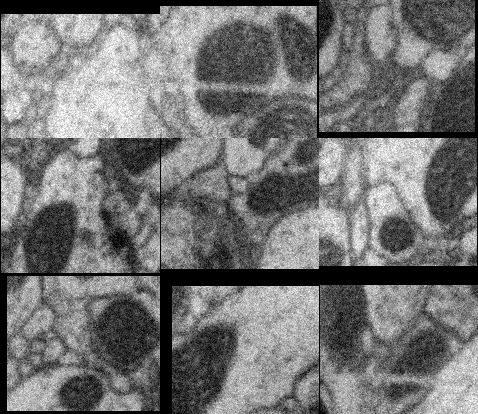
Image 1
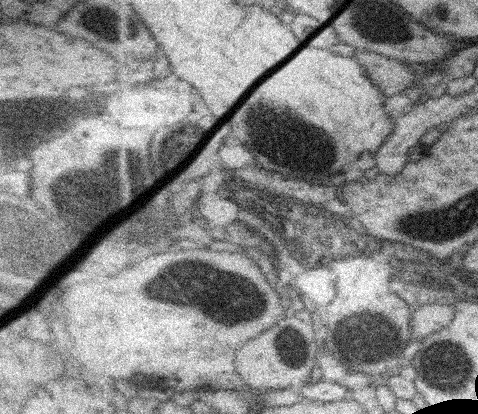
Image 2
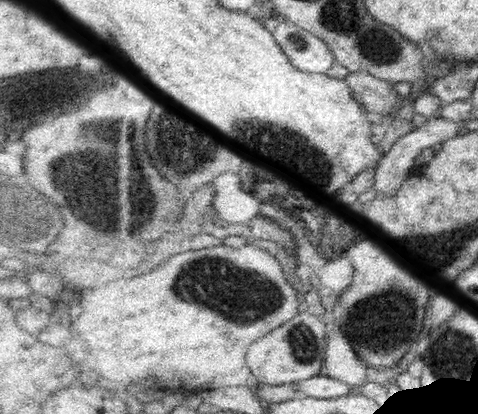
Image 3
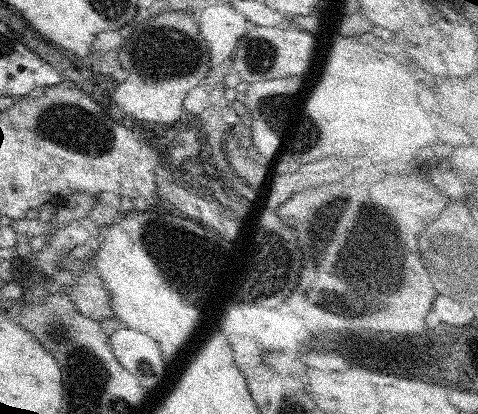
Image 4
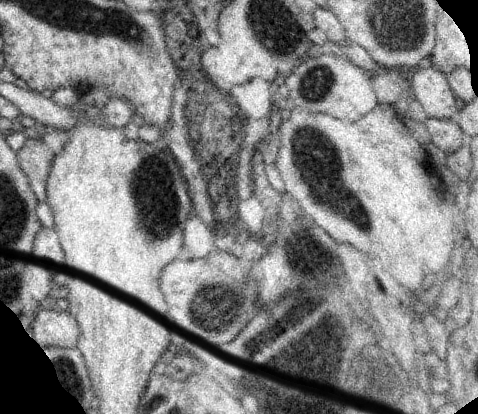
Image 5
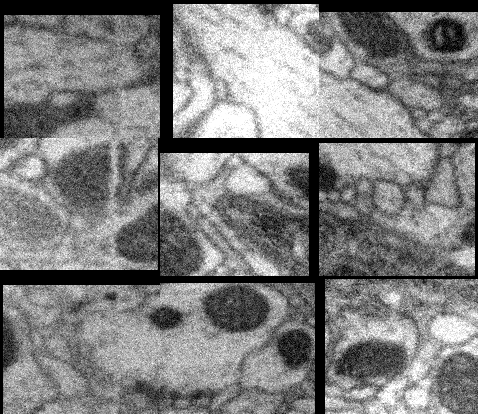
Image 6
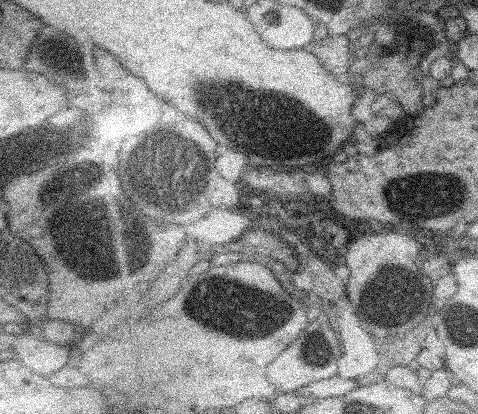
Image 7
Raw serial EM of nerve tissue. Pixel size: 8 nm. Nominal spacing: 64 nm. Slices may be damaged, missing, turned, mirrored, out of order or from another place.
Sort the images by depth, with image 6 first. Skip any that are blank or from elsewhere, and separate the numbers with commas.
6, 5, 2, 3, 4, 7, 1

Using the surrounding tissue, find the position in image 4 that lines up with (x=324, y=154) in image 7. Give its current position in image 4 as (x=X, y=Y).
(x=155, y=219)

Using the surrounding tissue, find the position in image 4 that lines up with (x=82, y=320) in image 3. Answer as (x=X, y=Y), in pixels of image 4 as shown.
(x=420, y=138)

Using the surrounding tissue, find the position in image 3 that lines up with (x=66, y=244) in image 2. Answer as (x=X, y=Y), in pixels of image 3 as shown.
(x=60, y=213)

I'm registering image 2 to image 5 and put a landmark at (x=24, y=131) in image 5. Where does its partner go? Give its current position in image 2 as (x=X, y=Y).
(x=429, y=84)

